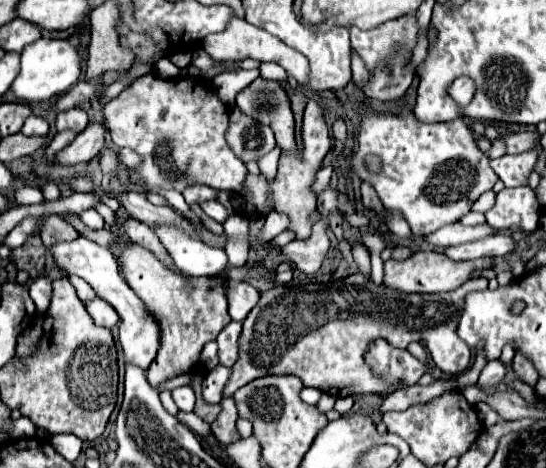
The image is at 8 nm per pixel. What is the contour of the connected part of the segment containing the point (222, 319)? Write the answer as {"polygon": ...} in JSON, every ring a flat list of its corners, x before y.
{"polygon":[[122,243,120,247,122,253,118,261,126,283,146,303,148,311,154,317,158,317,162,329,160,351,148,367,148,381,158,389,162,383,188,373,196,365,202,347,208,341,214,341,222,327,226,327,232,321,228,315,226,285,220,277,194,277,186,281,180,275,166,269,152,251,136,243]]}

